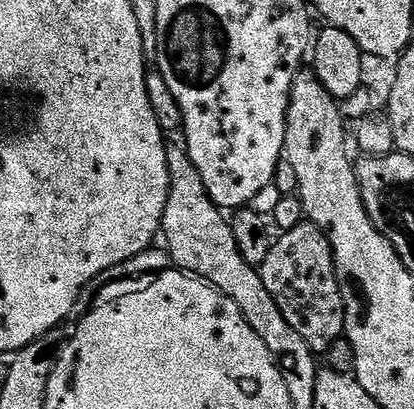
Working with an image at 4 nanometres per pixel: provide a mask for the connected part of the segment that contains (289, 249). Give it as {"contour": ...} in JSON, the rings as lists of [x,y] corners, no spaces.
{"contour":[[[307,221],[283,232],[273,242],[266,261],[258,268],[266,293],[274,297],[274,305],[282,309],[282,317],[290,321],[290,329],[306,341],[313,353],[323,353],[344,335],[344,302],[336,280],[332,246],[317,227]]]}

